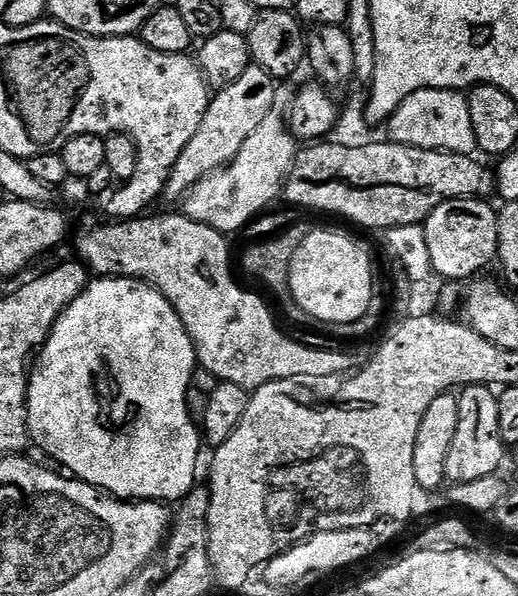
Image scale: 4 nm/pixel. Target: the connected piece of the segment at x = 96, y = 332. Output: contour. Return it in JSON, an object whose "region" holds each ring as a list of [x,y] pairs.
{"region":[[[102,276],[90,279],[85,288],[71,302],[61,314],[49,337],[45,339],[35,356],[35,363],[27,376],[25,390],[25,410],[27,412],[27,426],[32,447],[42,448],[54,465],[60,466],[66,473],[72,474],[84,484],[99,488],[102,492],[116,496],[118,500],[156,500],[170,502],[169,500],[184,501],[185,497],[193,491],[197,476],[197,455],[203,449],[203,437],[198,425],[189,417],[189,383],[193,380],[193,371],[198,371],[197,355],[193,349],[191,338],[171,302],[163,298],[159,289],[152,288],[144,280],[128,280],[125,276]]]}

